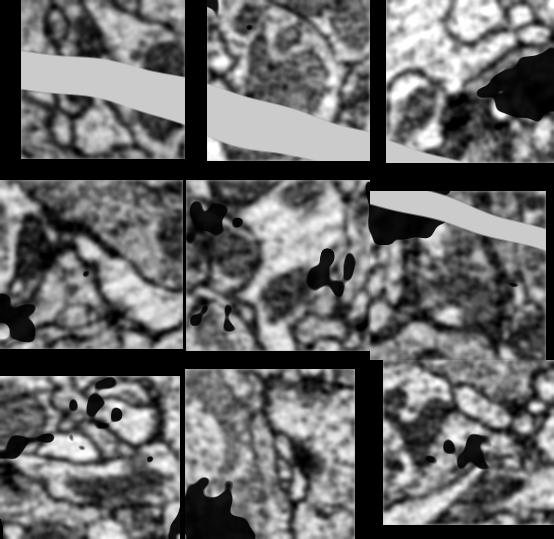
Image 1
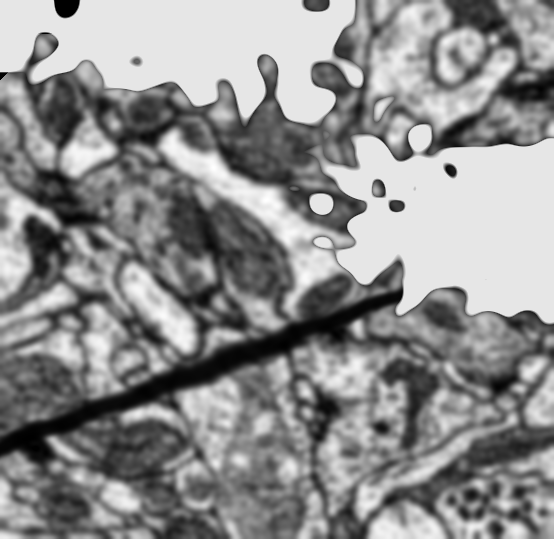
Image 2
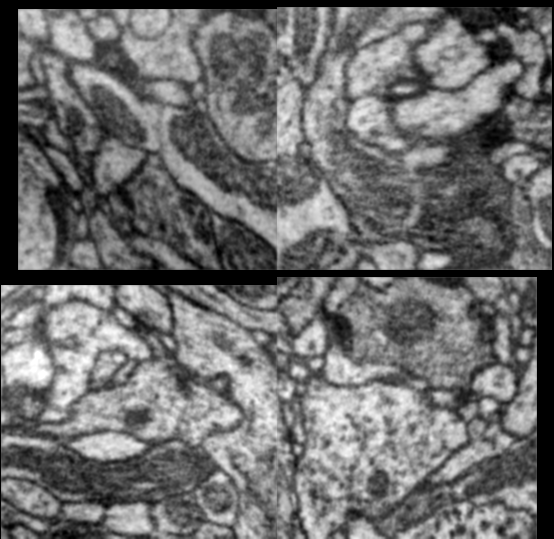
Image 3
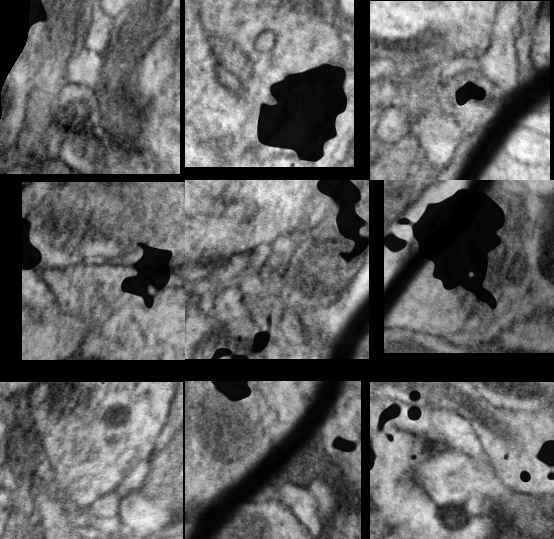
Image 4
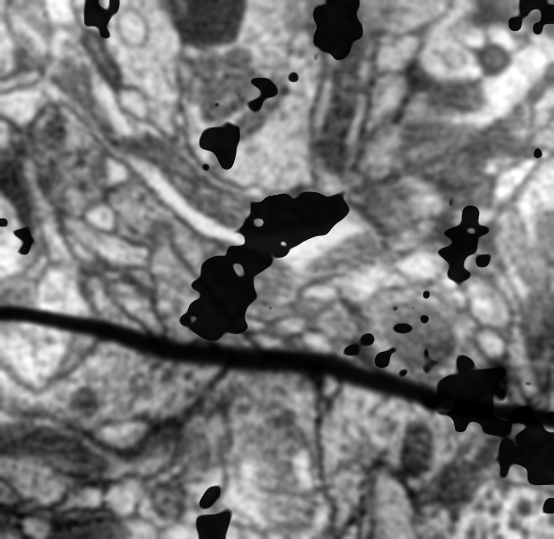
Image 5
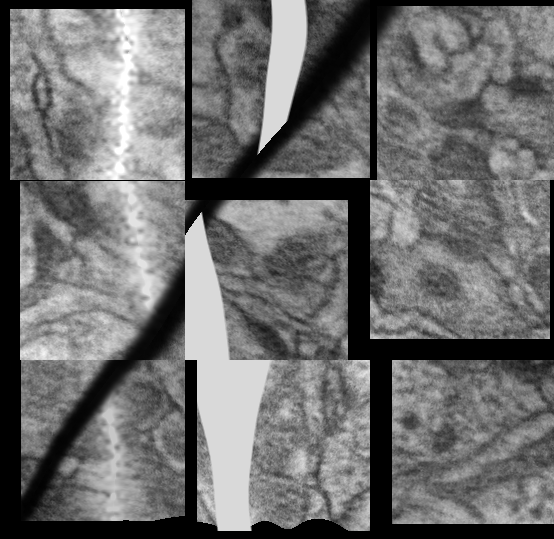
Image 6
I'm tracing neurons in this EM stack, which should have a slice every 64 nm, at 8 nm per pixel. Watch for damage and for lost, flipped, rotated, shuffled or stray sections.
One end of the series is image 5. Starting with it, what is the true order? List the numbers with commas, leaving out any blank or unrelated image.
5, 4, 3, 6, 2, 1

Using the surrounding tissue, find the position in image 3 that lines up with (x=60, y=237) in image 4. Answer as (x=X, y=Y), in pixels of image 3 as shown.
(x=281, y=537)

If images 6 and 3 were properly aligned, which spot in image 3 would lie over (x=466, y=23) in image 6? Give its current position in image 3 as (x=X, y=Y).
(x=497, y=46)

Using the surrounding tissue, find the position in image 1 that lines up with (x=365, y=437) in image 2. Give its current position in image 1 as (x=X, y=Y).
(x=342, y=496)

